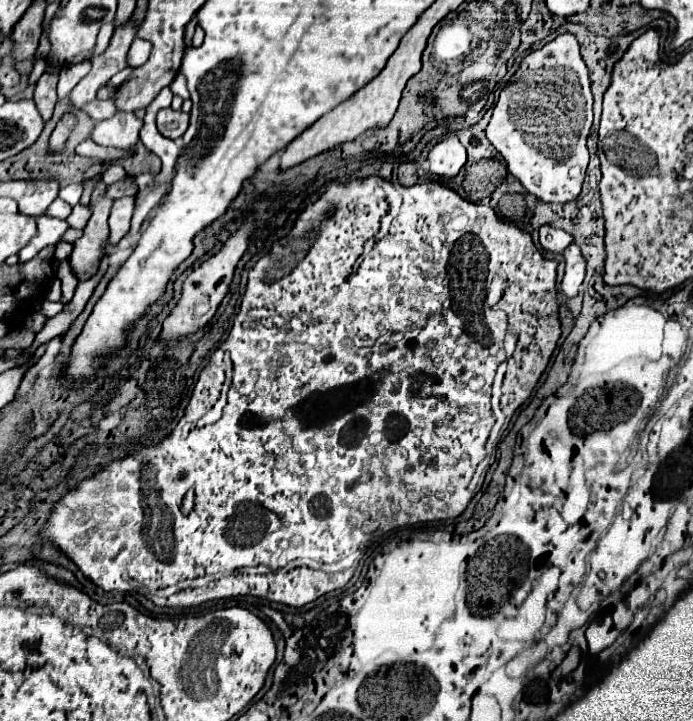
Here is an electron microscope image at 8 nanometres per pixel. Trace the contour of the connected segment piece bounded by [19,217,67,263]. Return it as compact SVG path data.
M39 217L37 219L37 235L19 251L19 263L31 261L41 249L49 245L57 245L61 235L65 233L67 223L53 219L53 217Z

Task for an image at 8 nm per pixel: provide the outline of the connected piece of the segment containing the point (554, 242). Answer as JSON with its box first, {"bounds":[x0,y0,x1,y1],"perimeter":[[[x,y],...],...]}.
{"bounds":[539,225,573,253],"perimeter":[[[543,225],[539,229],[539,241],[541,241],[543,249],[553,251],[553,253],[561,253],[573,241],[573,237],[563,229],[555,229],[551,225]]]}

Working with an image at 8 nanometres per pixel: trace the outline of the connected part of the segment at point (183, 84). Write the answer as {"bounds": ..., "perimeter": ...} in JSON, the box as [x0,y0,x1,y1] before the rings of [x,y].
{"bounds":[171,73,189,99],"perimeter":[[[179,73],[177,77],[175,77],[175,81],[171,83],[171,91],[175,93],[175,95],[179,95],[179,97],[183,97],[183,99],[189,99],[189,91],[187,91],[187,81],[185,81],[185,77]]]}

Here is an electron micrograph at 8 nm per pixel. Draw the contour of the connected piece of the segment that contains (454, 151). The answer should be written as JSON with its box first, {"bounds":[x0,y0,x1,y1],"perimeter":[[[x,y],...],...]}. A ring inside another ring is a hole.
{"bounds":[427,135,467,177],"perimeter":[[[453,135],[453,137],[445,137],[441,139],[427,155],[427,161],[431,165],[431,173],[441,175],[441,177],[455,177],[461,167],[467,161],[467,153],[465,147],[461,145],[461,141]]]}

